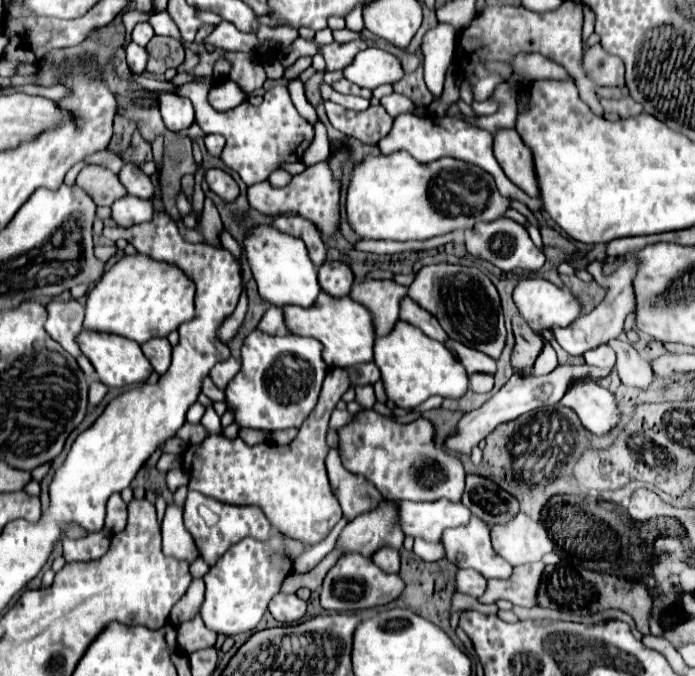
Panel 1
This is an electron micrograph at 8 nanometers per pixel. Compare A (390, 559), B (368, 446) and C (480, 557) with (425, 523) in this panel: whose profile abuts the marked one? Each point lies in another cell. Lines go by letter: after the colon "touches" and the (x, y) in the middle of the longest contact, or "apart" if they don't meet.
A: apart
B: touches (429, 501)
C: touches (455, 527)

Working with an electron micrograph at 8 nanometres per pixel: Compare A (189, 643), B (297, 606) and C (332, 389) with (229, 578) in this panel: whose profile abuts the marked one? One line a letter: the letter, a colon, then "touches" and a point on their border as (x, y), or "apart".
A: touches (206, 625)
B: touches (269, 601)
C: touches (280, 532)

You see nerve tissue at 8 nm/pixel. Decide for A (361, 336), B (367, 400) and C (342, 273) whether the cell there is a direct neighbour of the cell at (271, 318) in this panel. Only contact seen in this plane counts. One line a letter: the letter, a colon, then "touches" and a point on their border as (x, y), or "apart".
A: touches (286, 320)
B: apart
C: apart

